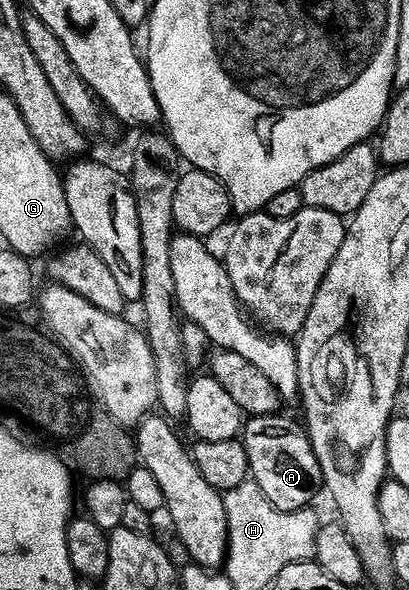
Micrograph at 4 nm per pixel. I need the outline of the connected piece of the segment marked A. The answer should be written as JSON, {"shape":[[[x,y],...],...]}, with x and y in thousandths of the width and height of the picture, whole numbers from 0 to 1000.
{"shape":[[[692,703],[611,707],[589,727],[589,744],[599,756],[599,769],[609,776],[611,812],[628,817],[638,837],[648,837],[648,844],[667,858],[677,858],[677,864],[714,868],[729,861],[748,861],[763,853],[758,847],[790,827],[790,805],[785,790],[765,769],[765,756],[751,739],[748,724],[729,710],[709,712],[707,707]]]}

